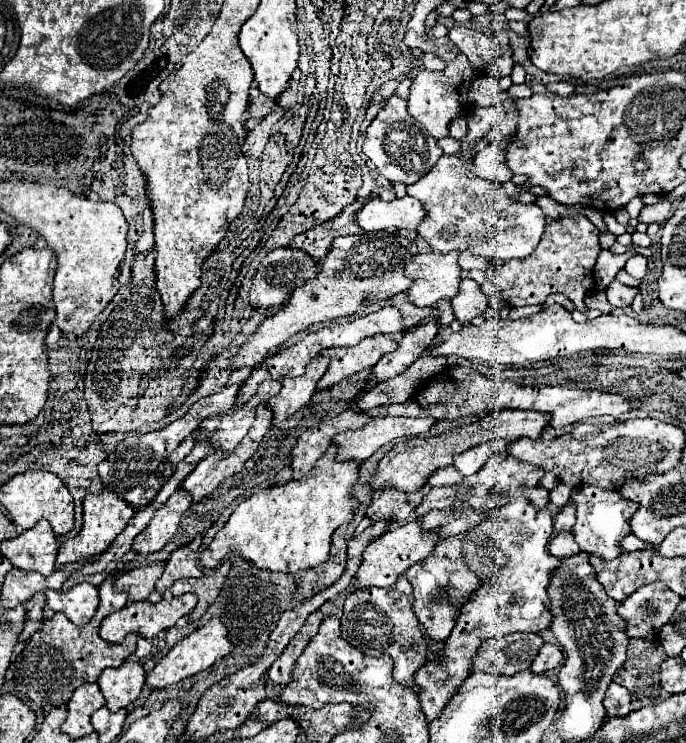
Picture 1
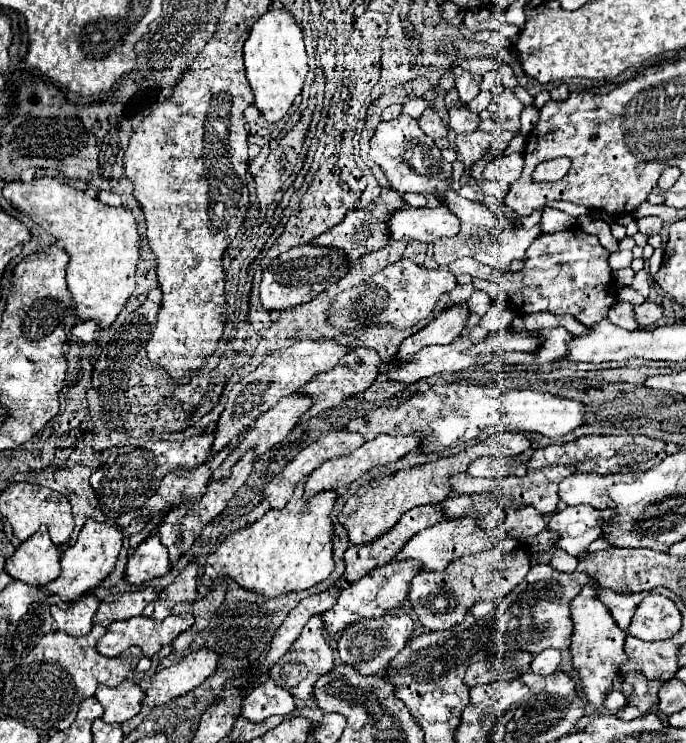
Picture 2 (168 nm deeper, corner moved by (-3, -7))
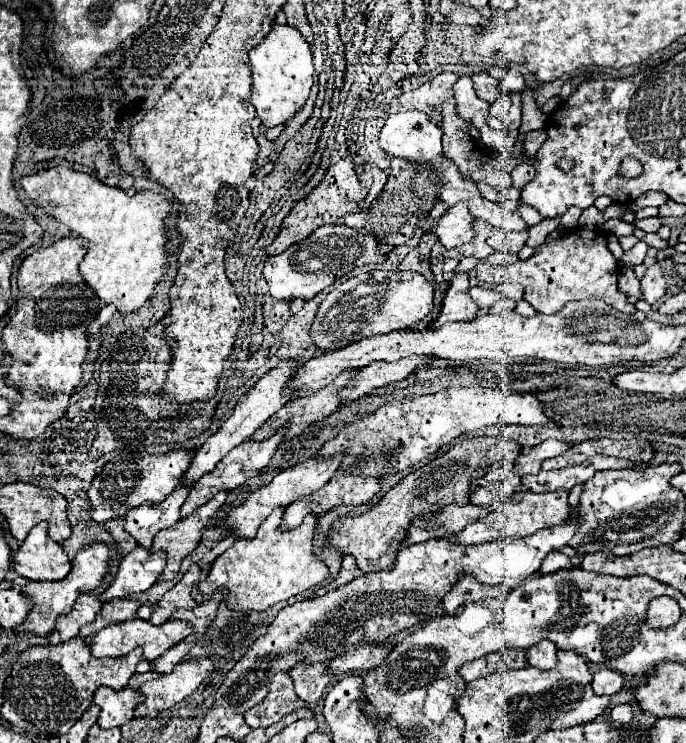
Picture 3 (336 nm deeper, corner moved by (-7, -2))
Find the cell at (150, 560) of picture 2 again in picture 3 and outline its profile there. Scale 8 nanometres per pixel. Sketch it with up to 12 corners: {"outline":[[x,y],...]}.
{"outline":[[135,547],[101,601],[149,589],[165,569],[165,555]]}

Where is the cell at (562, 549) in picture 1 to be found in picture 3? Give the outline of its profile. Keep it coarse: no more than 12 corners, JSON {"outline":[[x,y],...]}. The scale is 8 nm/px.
{"outline":[[551,551],[541,573],[573,567],[571,559],[559,551]]}

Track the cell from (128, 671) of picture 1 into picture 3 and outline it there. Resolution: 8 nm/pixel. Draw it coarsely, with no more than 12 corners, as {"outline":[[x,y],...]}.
{"outline":[[99,687],[101,727],[121,727],[133,717],[141,693]]}

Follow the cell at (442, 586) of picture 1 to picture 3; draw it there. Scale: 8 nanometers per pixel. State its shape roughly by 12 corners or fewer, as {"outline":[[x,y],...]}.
{"outline":[[461,573],[455,587],[441,599],[447,615],[471,601],[497,597],[495,585],[477,583]]}

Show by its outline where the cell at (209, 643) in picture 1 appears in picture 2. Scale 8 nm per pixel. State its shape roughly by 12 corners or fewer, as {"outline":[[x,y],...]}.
{"outline":[[207,648],[139,682],[155,708],[197,688],[215,672]]}

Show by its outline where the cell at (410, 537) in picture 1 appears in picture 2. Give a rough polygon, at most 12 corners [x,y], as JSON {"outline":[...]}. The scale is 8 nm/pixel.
{"outline":[[477,516],[417,532],[397,554],[425,570],[495,548],[507,532]]}

